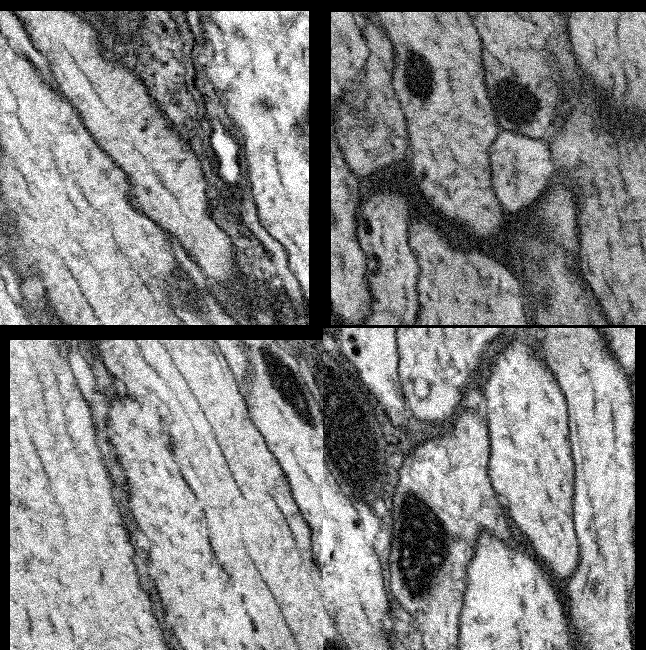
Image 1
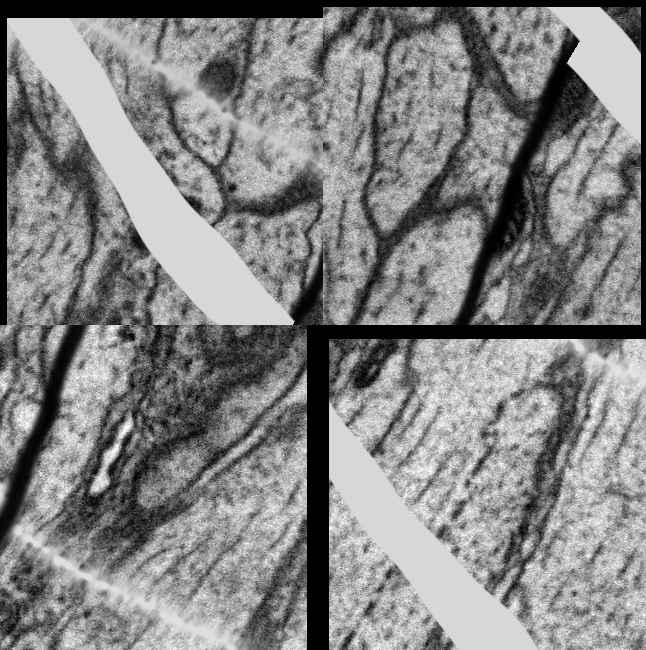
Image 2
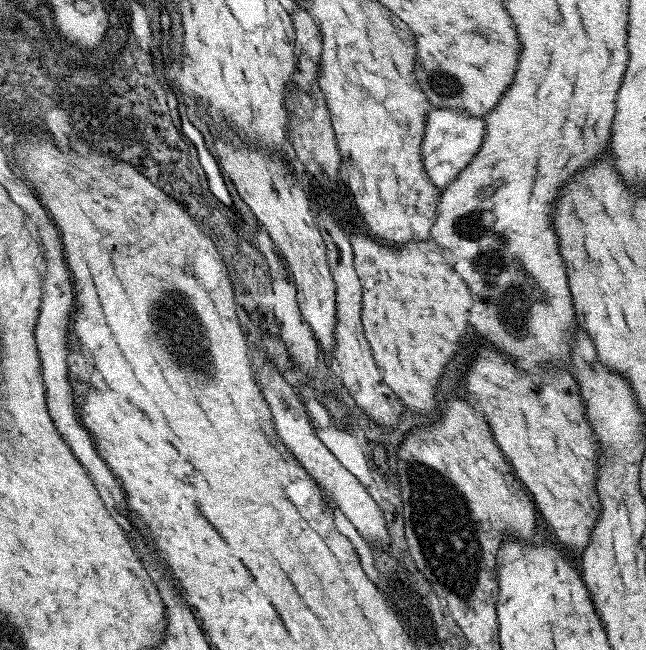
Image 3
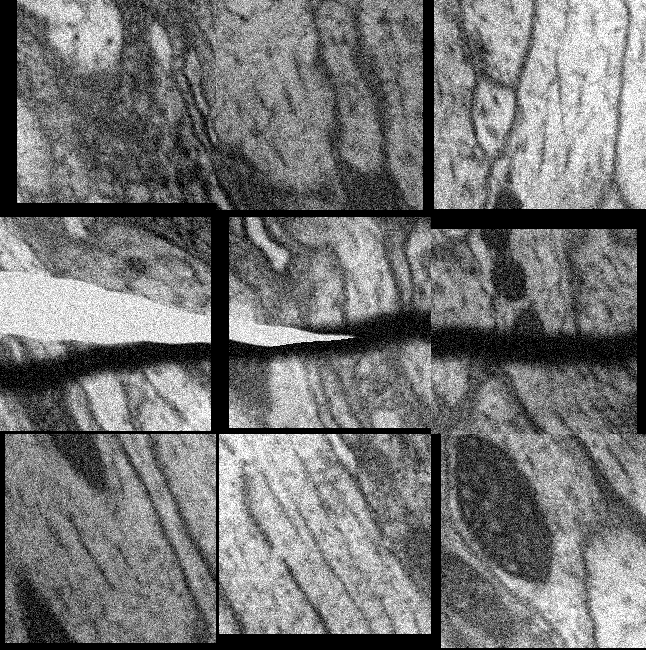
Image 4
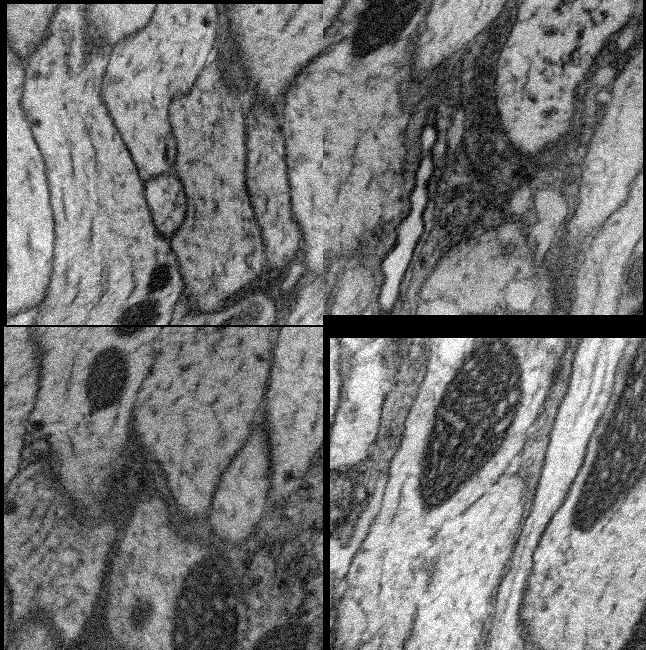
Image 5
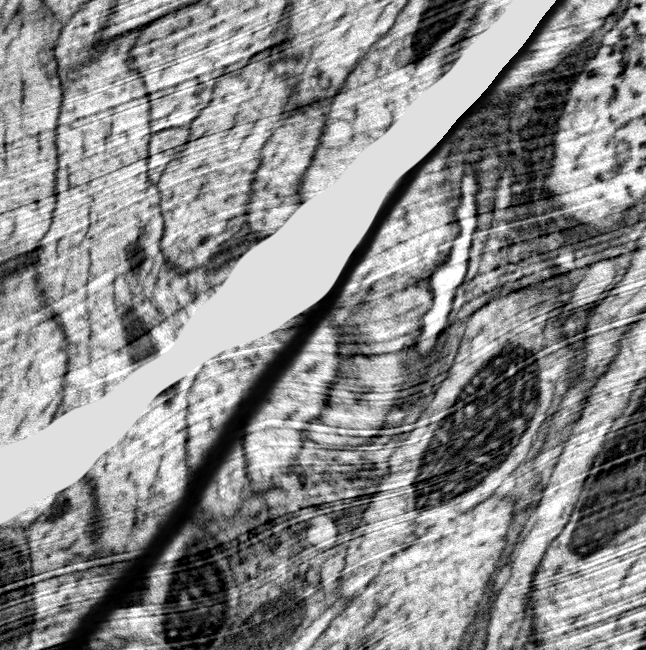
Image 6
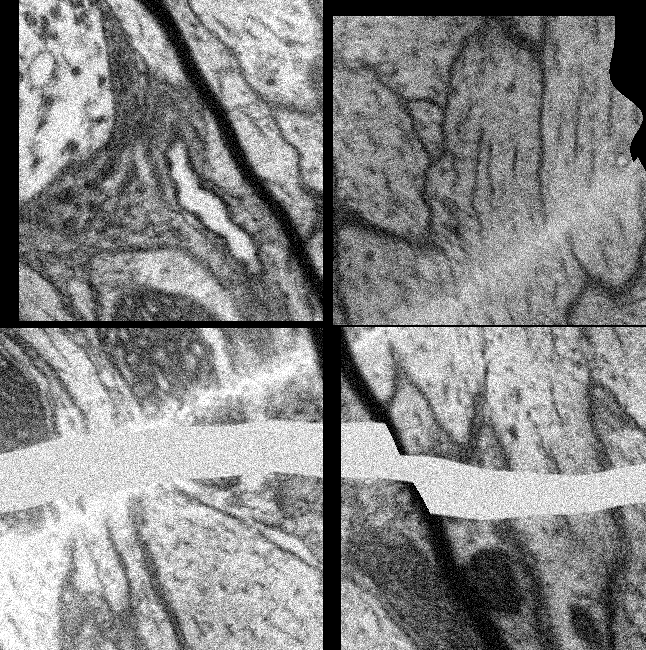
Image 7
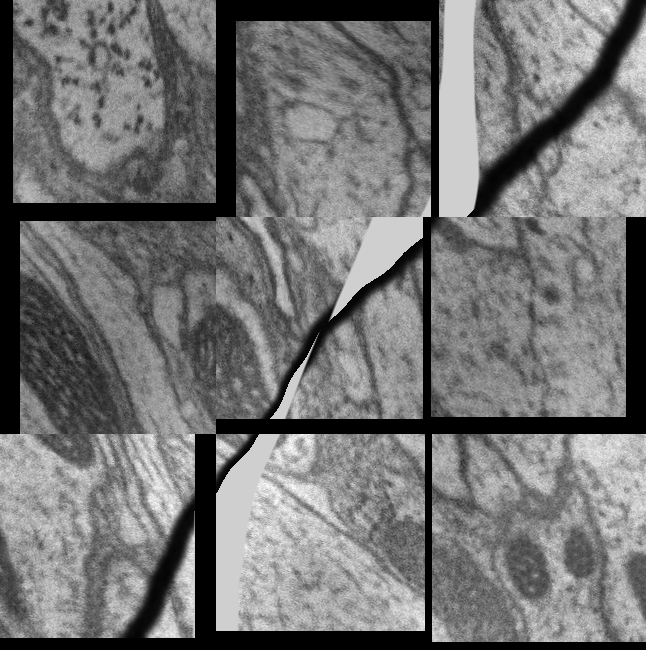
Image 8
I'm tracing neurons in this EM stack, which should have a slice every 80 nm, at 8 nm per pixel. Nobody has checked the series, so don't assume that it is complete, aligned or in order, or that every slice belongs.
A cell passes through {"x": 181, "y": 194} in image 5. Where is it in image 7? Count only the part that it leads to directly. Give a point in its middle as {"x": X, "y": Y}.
{"x": 427, "y": 118}

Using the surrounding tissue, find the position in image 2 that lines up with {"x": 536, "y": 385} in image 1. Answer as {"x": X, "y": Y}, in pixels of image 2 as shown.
{"x": 423, "y": 35}

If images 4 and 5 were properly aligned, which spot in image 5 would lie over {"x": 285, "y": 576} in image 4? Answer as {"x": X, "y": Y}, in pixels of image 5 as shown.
{"x": 427, "y": 624}

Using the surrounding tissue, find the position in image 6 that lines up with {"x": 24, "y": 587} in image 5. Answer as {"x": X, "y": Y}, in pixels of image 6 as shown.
{"x": 58, "y": 590}

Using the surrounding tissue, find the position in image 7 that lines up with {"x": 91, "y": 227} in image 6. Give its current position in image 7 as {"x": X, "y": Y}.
{"x": 502, "y": 206}

